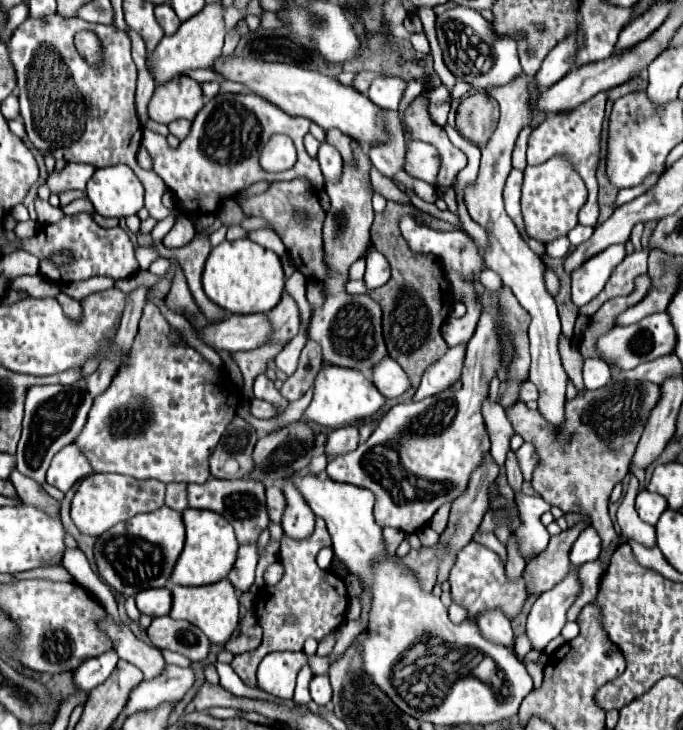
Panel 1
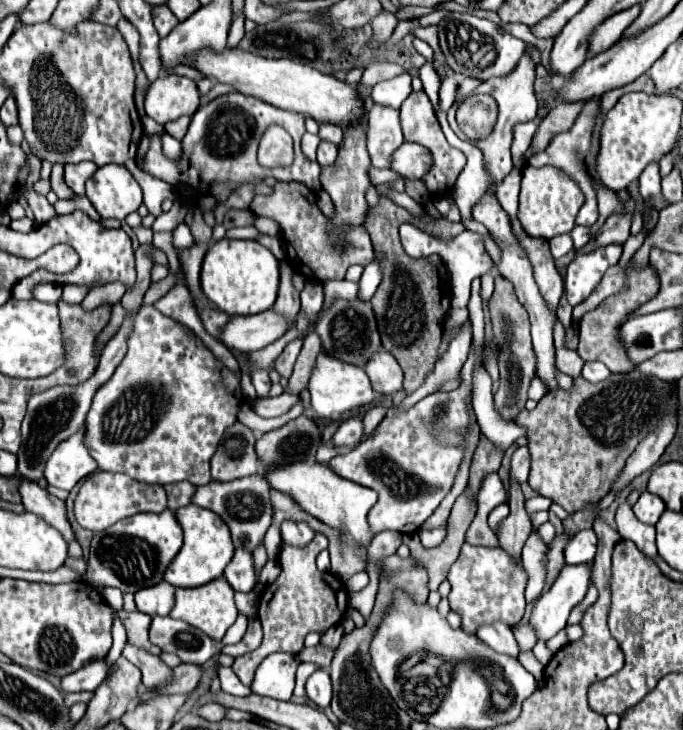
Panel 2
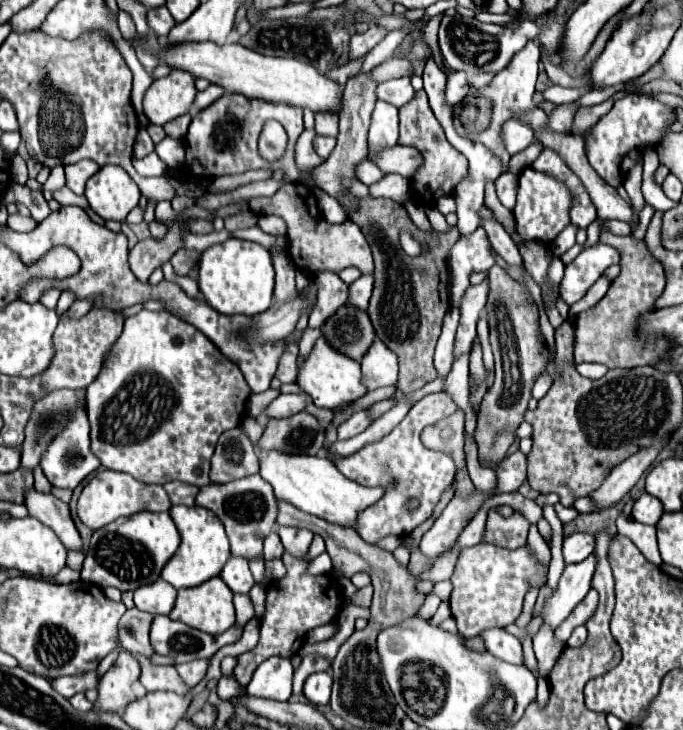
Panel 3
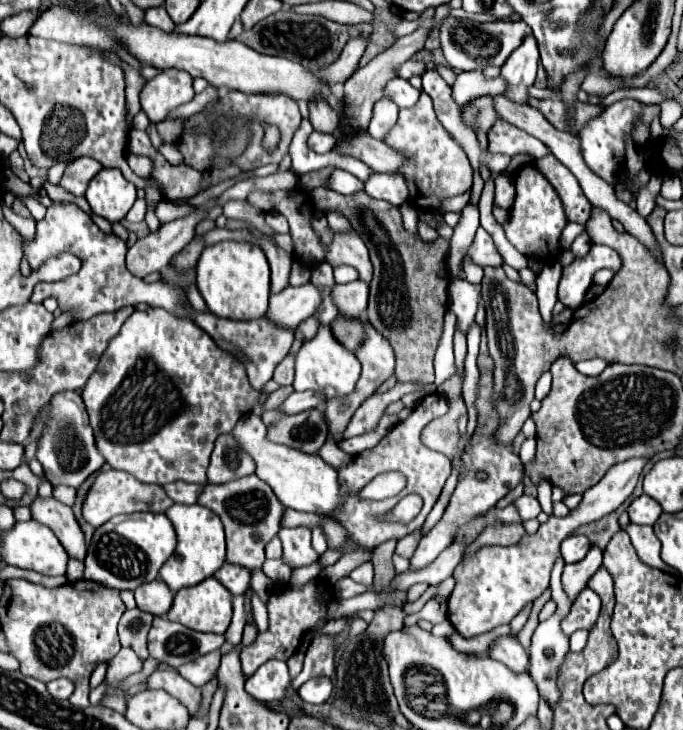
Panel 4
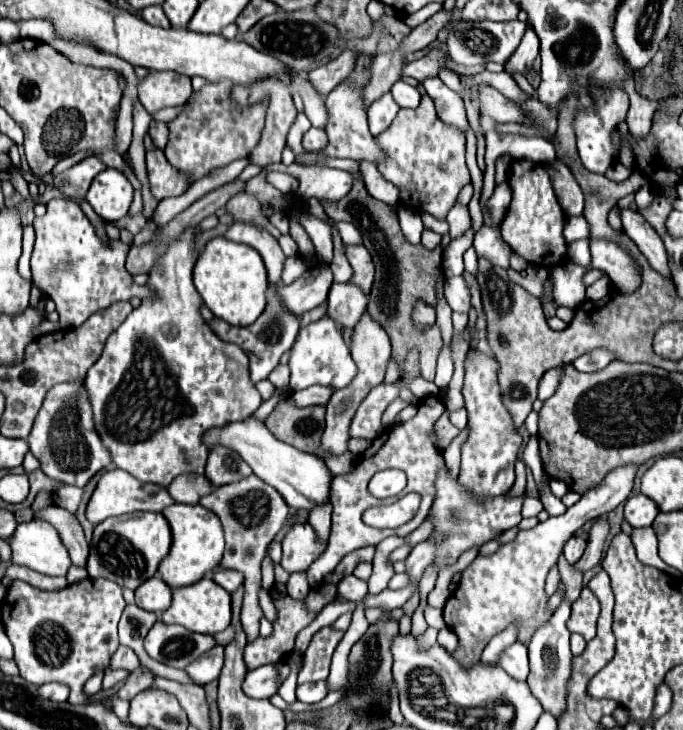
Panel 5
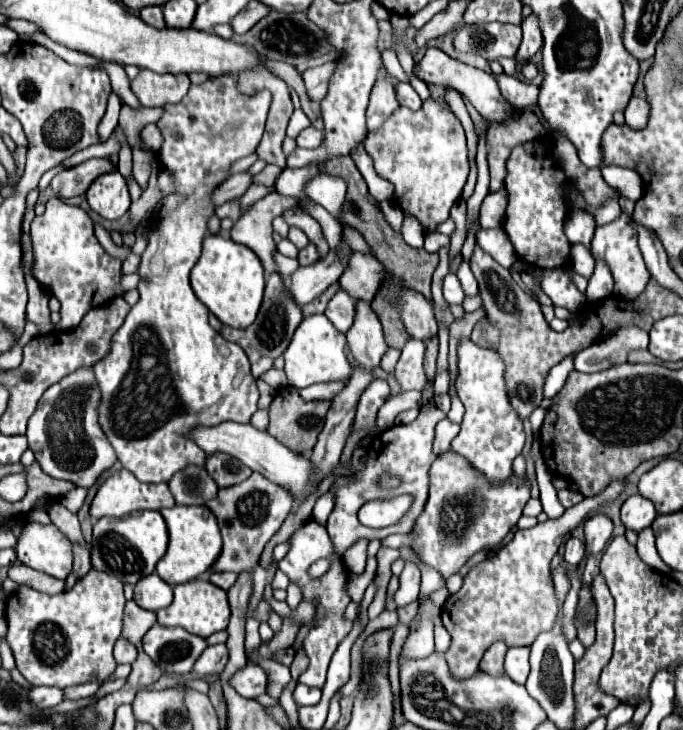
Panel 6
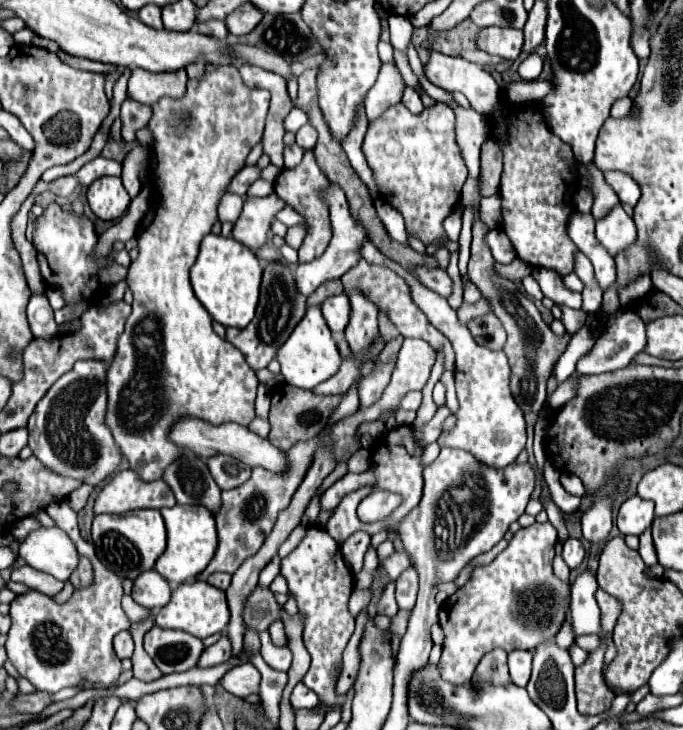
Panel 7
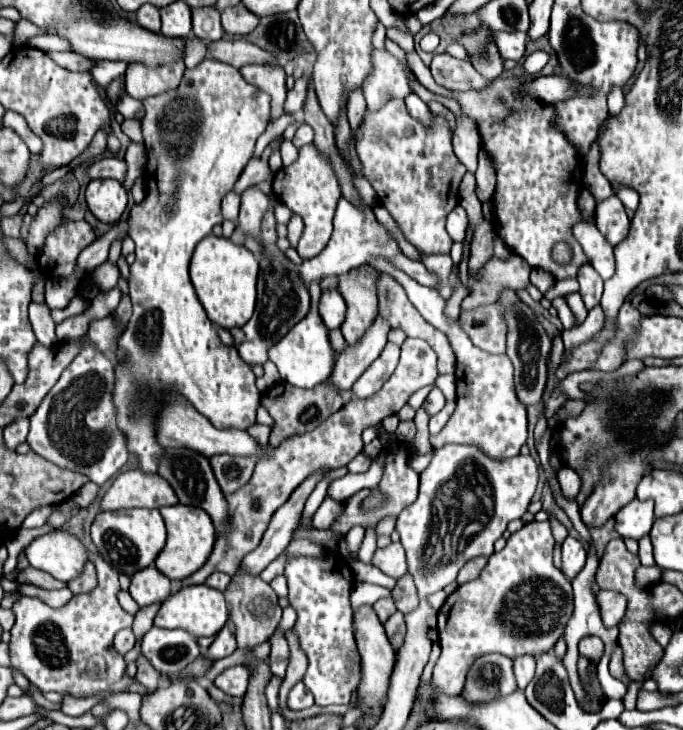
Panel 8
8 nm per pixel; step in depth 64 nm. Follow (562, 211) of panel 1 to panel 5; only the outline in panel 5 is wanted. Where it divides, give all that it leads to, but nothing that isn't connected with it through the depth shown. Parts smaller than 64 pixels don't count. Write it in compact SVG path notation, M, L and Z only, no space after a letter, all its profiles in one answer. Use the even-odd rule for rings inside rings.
M514 160L508 182L512 186L512 204L500 224L502 238L510 244L512 250L516 250L522 258L526 258L532 264L546 268L558 266L560 260L566 258L566 242L562 236L562 226L566 222L566 216L552 190L546 168L536 162Z

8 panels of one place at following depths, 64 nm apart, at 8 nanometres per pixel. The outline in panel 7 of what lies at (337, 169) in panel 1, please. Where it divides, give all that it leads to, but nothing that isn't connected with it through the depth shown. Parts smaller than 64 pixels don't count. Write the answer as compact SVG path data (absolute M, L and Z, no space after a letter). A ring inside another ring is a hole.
M306 124L306 126L302 126L302 128L298 130L298 134L296 134L296 144L302 146L302 148L306 148L306 150L312 150L312 148L316 146L316 138L318 138L316 130L314 130L310 124Z

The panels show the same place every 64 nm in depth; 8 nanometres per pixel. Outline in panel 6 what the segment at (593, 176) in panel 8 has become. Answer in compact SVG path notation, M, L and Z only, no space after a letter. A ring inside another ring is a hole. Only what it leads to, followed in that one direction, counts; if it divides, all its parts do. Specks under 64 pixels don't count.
M612 200L612 202L606 202L606 206L596 214L596 222L602 226L602 224L608 224L608 222L614 222L616 218L620 218L622 210L618 206L618 200Z

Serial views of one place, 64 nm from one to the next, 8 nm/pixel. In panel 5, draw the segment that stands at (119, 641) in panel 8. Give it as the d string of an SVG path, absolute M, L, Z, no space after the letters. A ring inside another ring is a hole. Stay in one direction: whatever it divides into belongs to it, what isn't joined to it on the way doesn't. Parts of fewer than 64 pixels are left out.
M120 646L116 650L116 654L112 656L108 670L128 670L128 672L134 672L136 668L140 668L140 660L134 654L134 650L126 648L126 646Z

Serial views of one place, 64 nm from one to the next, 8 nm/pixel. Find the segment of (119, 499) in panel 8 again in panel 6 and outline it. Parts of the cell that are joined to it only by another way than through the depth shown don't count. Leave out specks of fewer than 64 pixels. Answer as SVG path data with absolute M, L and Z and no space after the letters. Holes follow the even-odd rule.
M116 470L112 472L98 488L92 504L90 504L90 518L100 520L104 516L126 516L138 510L162 510L170 508L174 504L174 498L168 490L168 484L144 484L136 480L136 476L128 470Z

